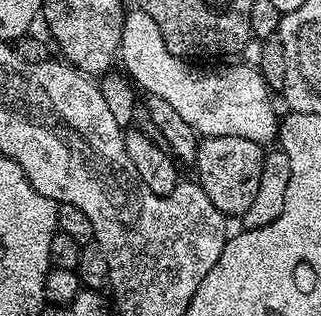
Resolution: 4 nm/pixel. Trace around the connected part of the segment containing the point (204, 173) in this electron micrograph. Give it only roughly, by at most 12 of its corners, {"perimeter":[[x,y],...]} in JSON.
{"perimeter":[[202,137],[195,181],[226,216],[251,208],[266,147]]}

